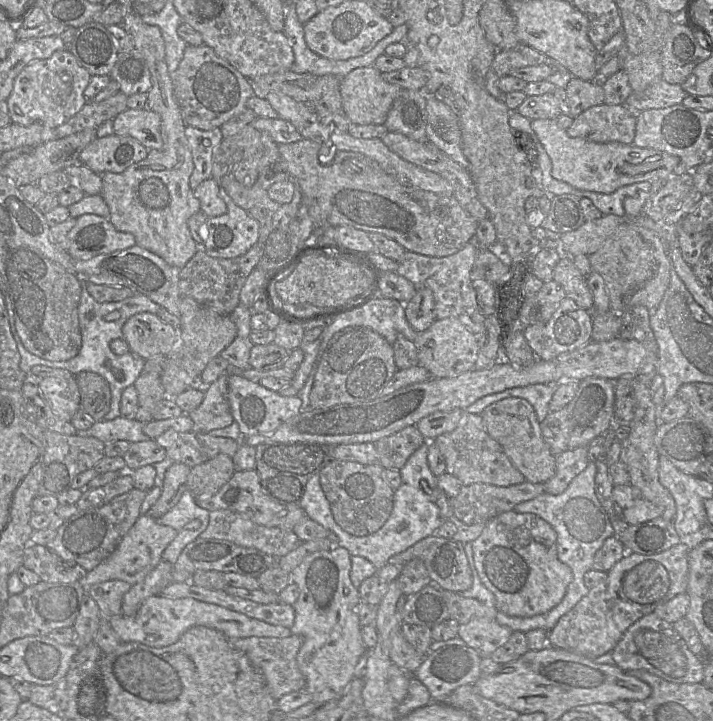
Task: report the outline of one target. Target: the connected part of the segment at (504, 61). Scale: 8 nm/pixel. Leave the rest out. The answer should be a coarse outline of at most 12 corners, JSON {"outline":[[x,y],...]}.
{"outline":[[520,43],[498,51],[487,73],[486,88],[494,97],[498,81],[527,66],[556,63]]}

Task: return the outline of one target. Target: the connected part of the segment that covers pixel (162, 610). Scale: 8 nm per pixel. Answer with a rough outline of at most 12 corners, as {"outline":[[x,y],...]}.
{"outline":[[148,597],[108,622],[122,642],[156,648],[195,626],[227,639],[285,638],[268,624],[193,598]]}

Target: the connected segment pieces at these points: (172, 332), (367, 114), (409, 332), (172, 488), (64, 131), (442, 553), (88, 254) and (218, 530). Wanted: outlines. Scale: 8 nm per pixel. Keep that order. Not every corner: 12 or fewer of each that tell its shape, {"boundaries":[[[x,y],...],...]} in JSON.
{"boundaries":[[[141,312],[123,325],[130,351],[144,360],[171,355],[179,331]],[[374,66],[341,80],[351,125],[383,125],[402,87]],[[378,296],[339,315],[323,330],[312,370],[297,396],[302,410],[329,341],[343,329],[369,328],[391,345],[418,336],[405,303]],[[174,462],[166,471],[161,496],[147,515],[158,519],[188,490],[191,467]],[[121,91],[82,109],[54,129],[61,139],[85,129],[97,129],[127,109]],[[434,535],[388,564],[424,562],[432,583],[460,593],[473,577],[464,545]],[[84,214],[67,252],[88,260],[135,244],[108,218]],[[231,510],[209,512],[200,538],[230,541],[276,558],[302,542]]]}

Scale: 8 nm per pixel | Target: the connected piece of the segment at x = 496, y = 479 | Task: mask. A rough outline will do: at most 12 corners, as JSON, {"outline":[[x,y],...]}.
{"outline":[[480,415],[435,444],[462,486],[526,481]]}

